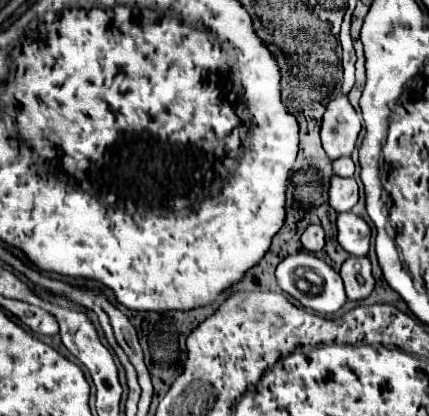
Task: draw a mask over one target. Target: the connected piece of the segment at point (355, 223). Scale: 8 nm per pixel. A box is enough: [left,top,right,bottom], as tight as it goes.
[338,212,370,256]

